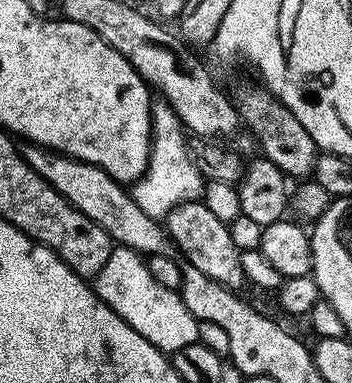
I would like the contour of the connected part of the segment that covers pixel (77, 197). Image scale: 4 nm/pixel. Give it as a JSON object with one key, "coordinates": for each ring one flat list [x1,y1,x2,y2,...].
{"coordinates":[[26,144,23,149,25,162,36,171,63,199,67,199,87,219,99,223,103,231,118,246,126,249,136,249,142,255,162,253,168,257,174,256,175,246,165,232,164,224,158,218,147,215,139,203,135,203,132,192,122,182,115,180,107,171,95,167,86,161,77,161,74,157,63,157,52,149,43,149,39,145]]}

